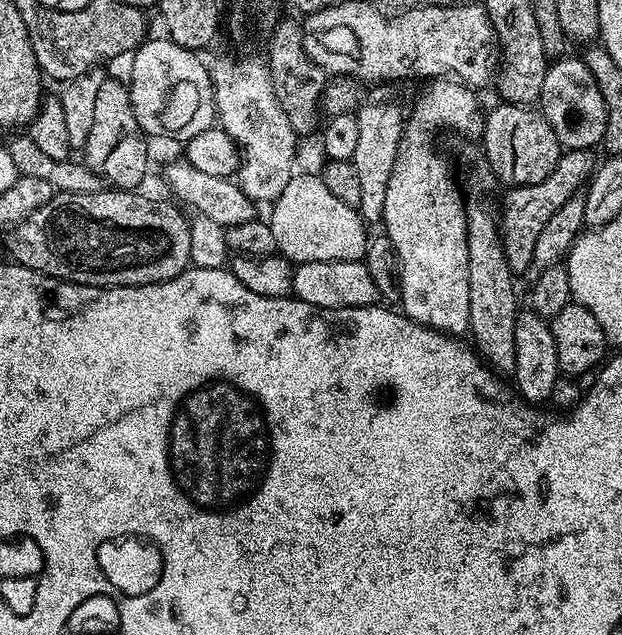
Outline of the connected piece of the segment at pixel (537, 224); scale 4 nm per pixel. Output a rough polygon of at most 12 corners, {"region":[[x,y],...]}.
{"region":[[565,150],[554,173],[508,187],[498,207],[506,261],[531,268],[546,221],[591,180],[591,150]]}

